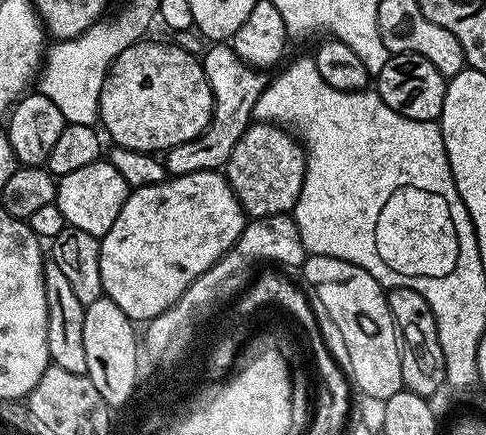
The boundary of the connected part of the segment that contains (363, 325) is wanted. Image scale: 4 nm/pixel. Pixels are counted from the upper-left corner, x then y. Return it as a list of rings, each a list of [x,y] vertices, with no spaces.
[[[308,256],[301,266],[303,277],[315,288],[315,297],[323,304],[325,312],[331,316],[333,324],[339,328],[339,337],[347,348],[347,361],[349,377],[354,388],[359,389],[367,397],[376,397],[379,403],[385,402],[393,395],[397,395],[404,389],[403,372],[401,371],[401,355],[399,354],[399,335],[395,331],[395,320],[389,311],[387,294],[384,286],[369,275],[361,267],[353,263],[345,263],[345,259],[333,259],[332,257]]]

